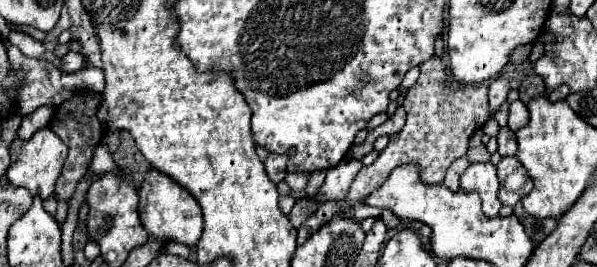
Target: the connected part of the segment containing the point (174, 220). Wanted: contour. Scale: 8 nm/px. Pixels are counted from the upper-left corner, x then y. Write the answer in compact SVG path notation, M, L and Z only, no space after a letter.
M149 168L141 188L139 188L139 216L141 222L145 226L145 230L149 232L149 236L153 238L167 238L185 246L197 246L199 238L201 238L201 230L203 230L203 218L201 218L201 208L197 204L197 200L193 198L193 194L189 194L189 190L185 190L181 184L173 182L173 178L169 178L167 174Z

